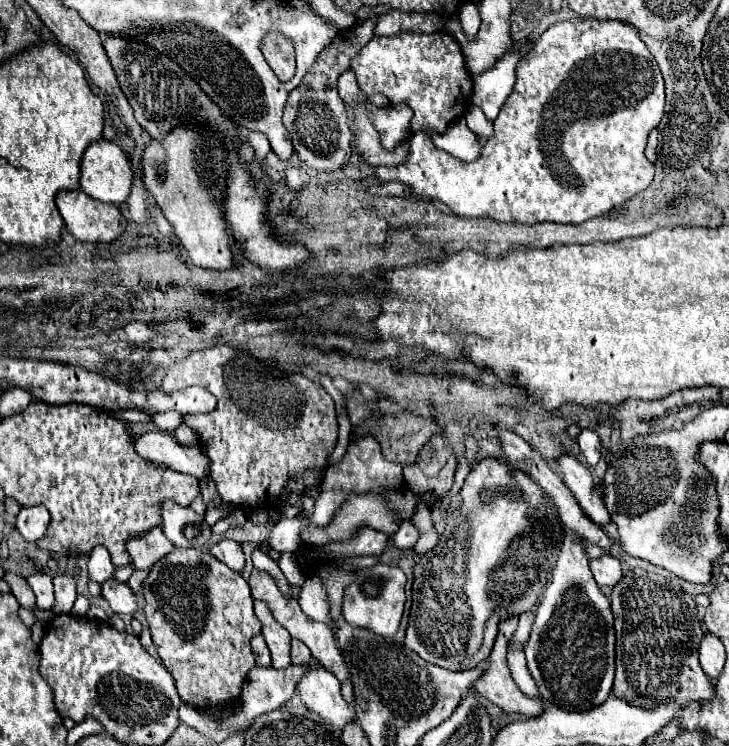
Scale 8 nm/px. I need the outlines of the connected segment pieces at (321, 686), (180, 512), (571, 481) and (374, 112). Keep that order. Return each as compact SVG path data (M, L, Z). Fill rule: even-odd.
M323 666L307 668L307 672L297 682L297 692L303 704L317 712L333 728L343 728L355 718L355 712L341 696L341 682Z
M163 502L163 532L179 548L203 548L211 540L211 526L193 508Z
M563 454L559 458L559 466L563 468L563 482L573 492L585 514L599 526L611 522L611 516L603 504L603 498L597 494L591 472L573 456Z
M367 102L365 108L369 110L373 126L377 128L377 132L381 136L383 148L395 148L397 144L401 144L401 140L405 140L405 136L413 134L413 132L409 132L409 122L413 118L411 108L405 108L403 104L379 108L371 102Z

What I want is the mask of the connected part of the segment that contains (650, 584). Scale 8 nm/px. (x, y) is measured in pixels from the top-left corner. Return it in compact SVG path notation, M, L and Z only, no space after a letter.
M623 554L621 560L623 560L623 578L621 578L621 584L617 584L617 586L613 588L613 594L611 594L611 606L613 606L613 614L615 614L615 632L617 632L617 646L615 646L615 652L617 652L617 658L615 658L617 674L615 674L613 694L615 694L617 698L623 698L623 700L627 700L627 702L639 706L639 708L655 708L655 706L659 706L659 704L663 704L663 702L677 702L677 704L681 702L681 706L685 706L689 700L695 700L695 702L711 700L711 698L713 698L713 686L711 686L711 682L709 682L709 676L705 676L705 672L703 672L703 668L701 668L701 664L699 664L699 658L697 658L697 646L699 646L699 642L701 642L705 630L703 630L703 626L701 626L701 622L699 622L699 618L697 618L697 604L695 604L693 598L695 598L697 594L701 594L701 592L703 592L703 594L711 594L713 584L703 586L703 584L685 582L685 580L673 576L671 572L665 572L663 568L651 566L649 562L643 562L641 558L633 558L633 556L629 556L629 554Z

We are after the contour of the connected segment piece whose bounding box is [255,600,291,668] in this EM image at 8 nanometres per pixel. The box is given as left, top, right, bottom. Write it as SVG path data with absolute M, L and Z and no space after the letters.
M255 600L255 616L263 624L263 638L271 650L273 666L287 668L291 664L291 660L289 660L289 650L291 650L289 632L273 618L273 614L269 612L269 604L265 604L261 600Z

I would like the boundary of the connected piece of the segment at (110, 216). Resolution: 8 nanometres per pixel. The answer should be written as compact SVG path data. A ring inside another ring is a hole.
M61 190L55 196L67 230L83 242L113 242L127 228L115 204L101 204L79 190Z

